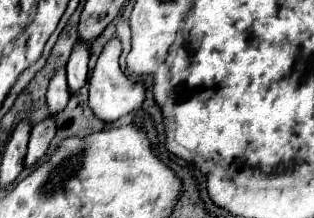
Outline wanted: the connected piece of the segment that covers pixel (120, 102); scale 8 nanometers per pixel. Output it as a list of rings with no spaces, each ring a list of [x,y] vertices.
[[[114,37],[106,47],[104,51],[100,53],[98,61],[96,61],[96,67],[94,67],[94,73],[92,77],[88,79],[88,87],[90,87],[90,107],[94,111],[94,115],[106,123],[114,123],[116,119],[132,113],[132,111],[138,111],[142,101],[144,101],[144,83],[140,81],[132,81],[128,79],[122,69],[120,69],[120,53],[122,53],[122,45],[120,41]]]

